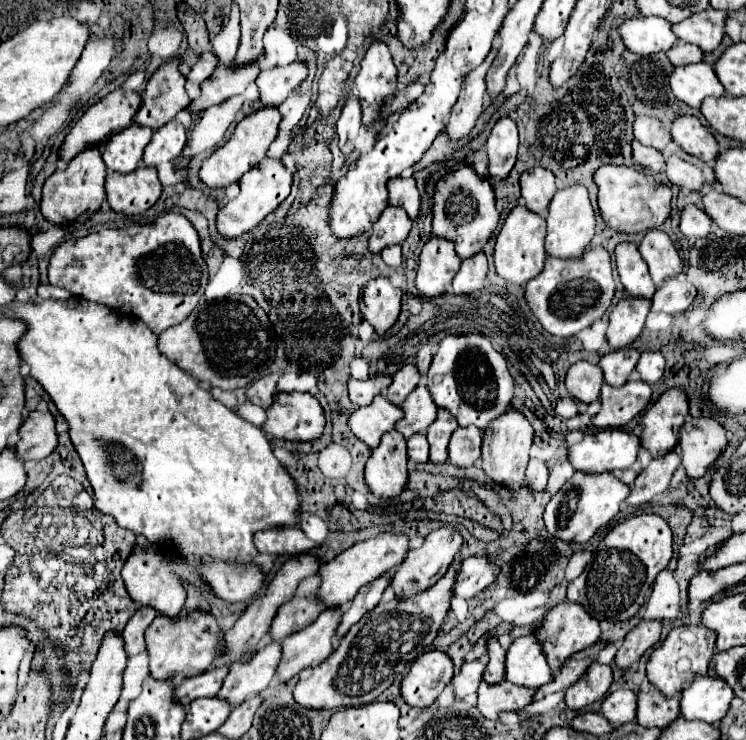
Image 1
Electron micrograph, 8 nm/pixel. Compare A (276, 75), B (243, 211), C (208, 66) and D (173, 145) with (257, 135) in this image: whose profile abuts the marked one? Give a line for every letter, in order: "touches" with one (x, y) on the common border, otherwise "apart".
A: touches (269, 105)
B: touches (251, 168)
C: apart
D: apart

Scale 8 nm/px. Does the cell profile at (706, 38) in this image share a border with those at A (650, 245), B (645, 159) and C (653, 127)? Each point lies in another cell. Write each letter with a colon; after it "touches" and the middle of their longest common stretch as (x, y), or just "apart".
A: apart
B: apart
C: apart

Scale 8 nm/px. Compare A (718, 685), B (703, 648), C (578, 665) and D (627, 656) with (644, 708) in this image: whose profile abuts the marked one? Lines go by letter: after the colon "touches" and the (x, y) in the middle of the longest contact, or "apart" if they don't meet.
A: touches (679, 705)
B: touches (662, 691)
C: apart
D: apart

